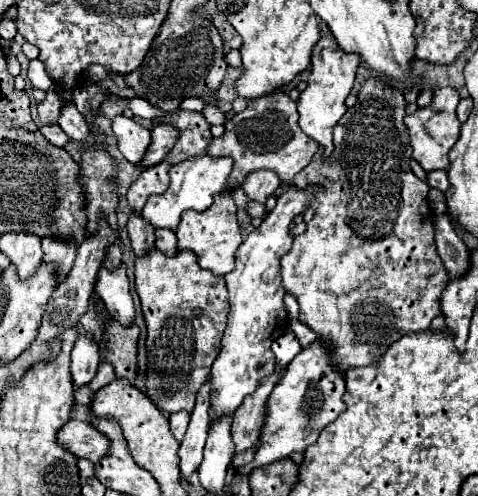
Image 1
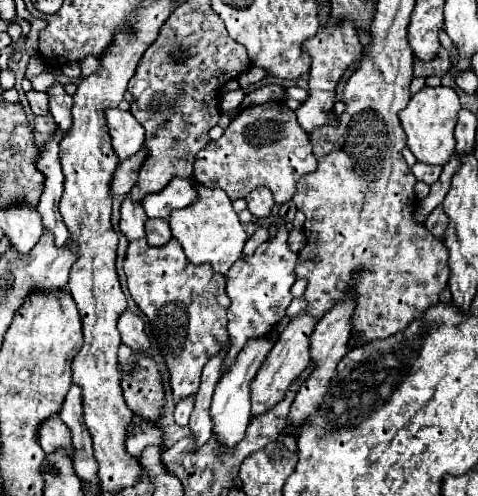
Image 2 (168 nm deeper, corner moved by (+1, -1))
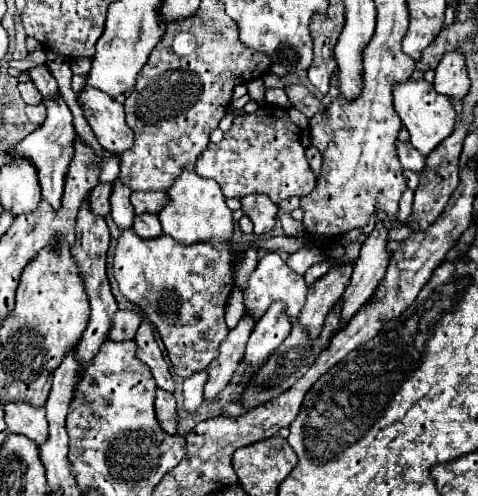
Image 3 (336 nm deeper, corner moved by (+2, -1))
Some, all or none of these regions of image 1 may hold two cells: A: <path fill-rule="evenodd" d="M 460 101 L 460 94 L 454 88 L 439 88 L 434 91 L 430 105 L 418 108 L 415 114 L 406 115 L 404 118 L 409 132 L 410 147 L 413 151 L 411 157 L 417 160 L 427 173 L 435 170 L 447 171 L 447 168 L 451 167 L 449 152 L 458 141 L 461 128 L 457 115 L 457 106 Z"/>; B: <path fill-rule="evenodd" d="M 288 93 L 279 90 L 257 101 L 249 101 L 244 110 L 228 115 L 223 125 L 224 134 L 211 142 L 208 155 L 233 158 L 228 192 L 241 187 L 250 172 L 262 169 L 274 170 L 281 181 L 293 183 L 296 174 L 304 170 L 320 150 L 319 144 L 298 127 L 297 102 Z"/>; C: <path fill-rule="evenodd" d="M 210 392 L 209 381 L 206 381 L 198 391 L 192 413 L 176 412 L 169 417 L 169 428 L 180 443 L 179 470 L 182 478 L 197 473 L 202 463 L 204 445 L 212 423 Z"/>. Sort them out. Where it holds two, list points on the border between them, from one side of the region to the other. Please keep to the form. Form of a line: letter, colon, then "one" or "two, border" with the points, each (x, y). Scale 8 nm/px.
A: one
B: one
C: two, border (191, 413), (186, 428), (181, 443)

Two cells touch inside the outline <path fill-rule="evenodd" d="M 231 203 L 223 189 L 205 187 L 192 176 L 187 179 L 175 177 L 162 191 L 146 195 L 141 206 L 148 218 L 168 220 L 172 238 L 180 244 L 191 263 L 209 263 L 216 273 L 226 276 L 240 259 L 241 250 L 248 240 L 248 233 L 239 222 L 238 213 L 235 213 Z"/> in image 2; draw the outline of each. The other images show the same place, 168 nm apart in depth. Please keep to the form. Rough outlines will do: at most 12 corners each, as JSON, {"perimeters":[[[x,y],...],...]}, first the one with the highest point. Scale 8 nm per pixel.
{"perimeters":[[[194,176],[175,177],[162,191],[146,195],[148,218],[168,220],[171,211],[193,203]],[[223,189],[170,213],[191,263],[226,276],[248,233]]]}

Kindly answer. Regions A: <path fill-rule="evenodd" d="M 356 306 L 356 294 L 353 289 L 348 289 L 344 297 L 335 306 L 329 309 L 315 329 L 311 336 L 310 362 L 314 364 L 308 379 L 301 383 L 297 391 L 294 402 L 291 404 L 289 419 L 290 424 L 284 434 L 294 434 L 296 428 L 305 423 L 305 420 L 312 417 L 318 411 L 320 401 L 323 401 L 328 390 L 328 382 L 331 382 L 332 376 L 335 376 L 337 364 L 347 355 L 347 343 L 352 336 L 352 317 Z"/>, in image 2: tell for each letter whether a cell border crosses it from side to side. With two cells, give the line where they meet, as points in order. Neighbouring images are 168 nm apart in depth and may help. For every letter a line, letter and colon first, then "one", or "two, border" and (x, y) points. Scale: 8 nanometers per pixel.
A: one

